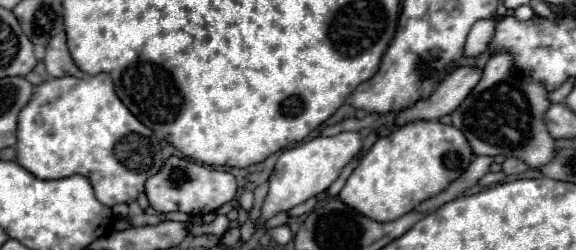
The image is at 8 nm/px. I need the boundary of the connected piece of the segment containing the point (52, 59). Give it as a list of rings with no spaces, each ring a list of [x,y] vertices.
[[[64,32],[52,36],[52,40],[48,42],[46,56],[44,56],[44,66],[46,66],[46,72],[54,78],[60,78],[60,76],[82,78],[84,76],[80,72],[80,68],[74,64],[72,56],[66,48],[66,34]]]

